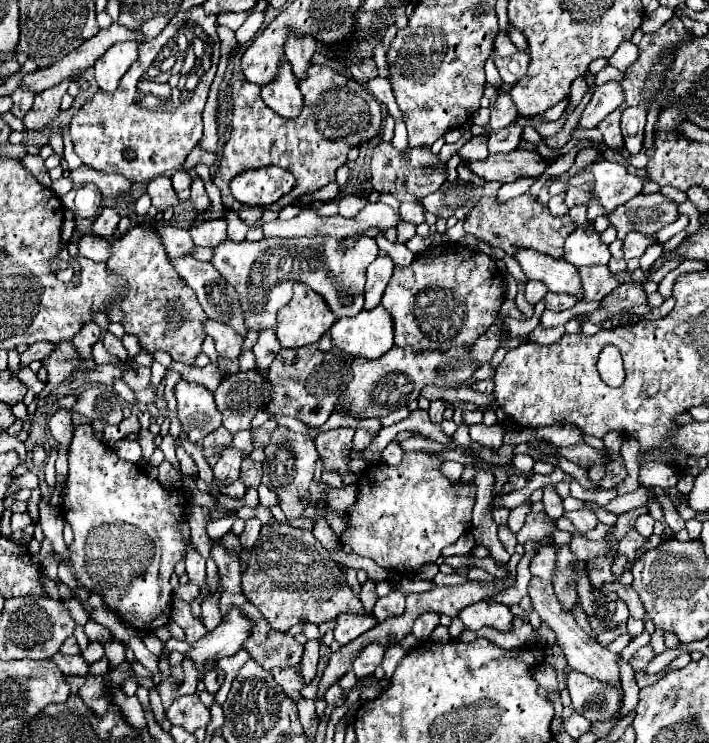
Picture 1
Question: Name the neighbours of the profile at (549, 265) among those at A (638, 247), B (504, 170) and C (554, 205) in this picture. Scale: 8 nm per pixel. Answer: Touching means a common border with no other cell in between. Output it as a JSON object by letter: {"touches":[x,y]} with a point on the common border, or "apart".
{"A":"apart","B":"apart","C":"apart"}

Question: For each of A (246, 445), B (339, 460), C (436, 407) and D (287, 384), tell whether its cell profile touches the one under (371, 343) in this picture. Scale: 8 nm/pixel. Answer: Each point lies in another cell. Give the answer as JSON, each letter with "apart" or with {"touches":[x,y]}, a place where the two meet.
{"A":"apart","B":"apart","C":"apart","D":{"touches":[344,352]}}

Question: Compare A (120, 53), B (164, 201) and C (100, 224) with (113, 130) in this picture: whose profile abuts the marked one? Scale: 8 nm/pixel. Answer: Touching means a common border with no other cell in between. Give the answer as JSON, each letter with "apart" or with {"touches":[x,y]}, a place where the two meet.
{"A":{"touches":[123,75]},"B":{"touches":[158,175]},"C":"apart"}

